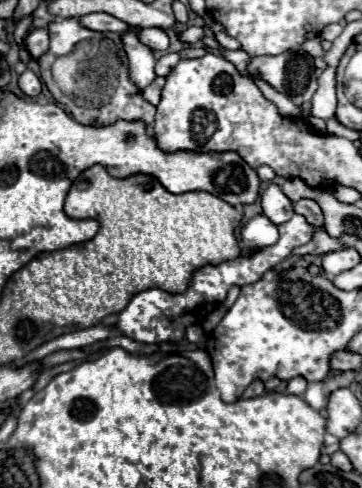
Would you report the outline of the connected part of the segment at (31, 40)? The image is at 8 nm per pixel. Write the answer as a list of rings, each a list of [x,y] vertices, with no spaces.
[[[36,28],[26,36],[26,46],[28,52],[32,54],[32,58],[42,58],[48,52],[48,30],[44,28]]]

